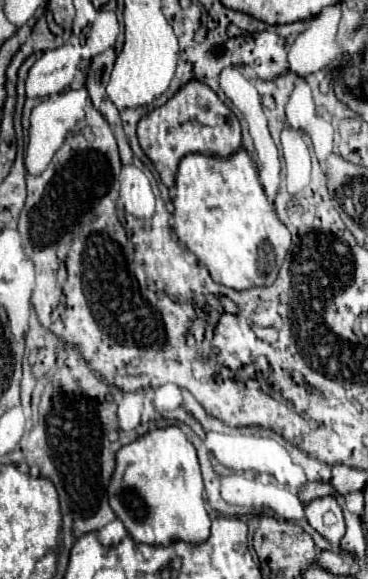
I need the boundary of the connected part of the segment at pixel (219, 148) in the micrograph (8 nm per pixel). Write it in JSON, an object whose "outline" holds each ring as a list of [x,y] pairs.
{"outline":[[[191,80],[191,84],[179,88],[179,92],[163,106],[141,118],[137,136],[143,152],[151,158],[167,188],[173,188],[179,160],[185,154],[201,152],[229,156],[241,148],[241,128],[237,116],[217,98],[211,88],[207,88],[207,84],[199,84],[199,80]]]}

